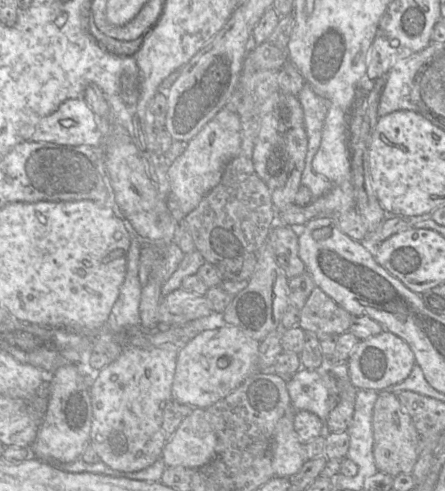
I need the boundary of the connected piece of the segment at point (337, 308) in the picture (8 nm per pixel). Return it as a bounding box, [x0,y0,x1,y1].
[300,286,355,341]

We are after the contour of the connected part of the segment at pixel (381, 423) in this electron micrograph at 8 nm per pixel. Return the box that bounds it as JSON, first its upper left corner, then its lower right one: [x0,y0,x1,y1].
[373,392,418,475]

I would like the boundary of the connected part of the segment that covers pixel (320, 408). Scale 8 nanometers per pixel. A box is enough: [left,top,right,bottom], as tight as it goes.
[287,365,339,437]

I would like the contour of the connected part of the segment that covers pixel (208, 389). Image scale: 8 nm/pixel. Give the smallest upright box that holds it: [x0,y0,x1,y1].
[172,325,274,409]

